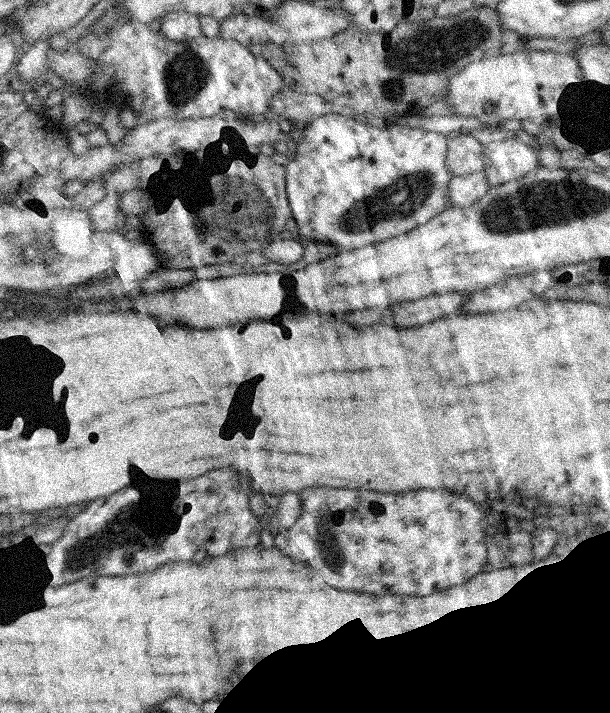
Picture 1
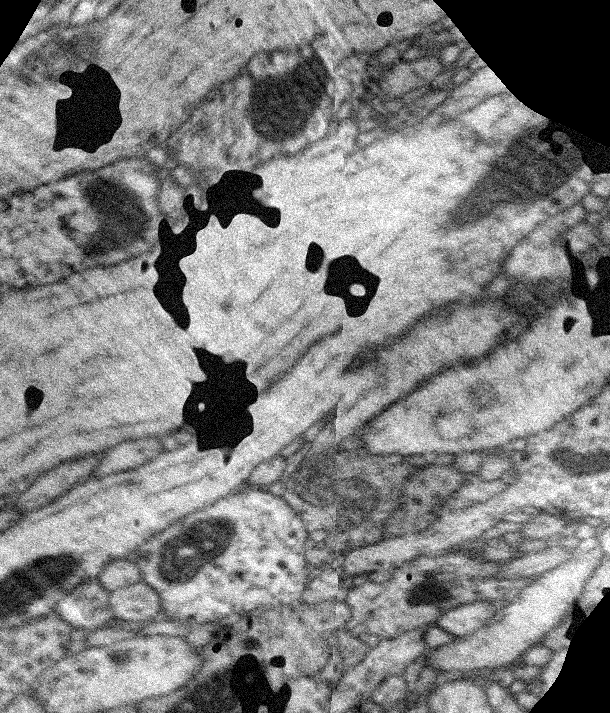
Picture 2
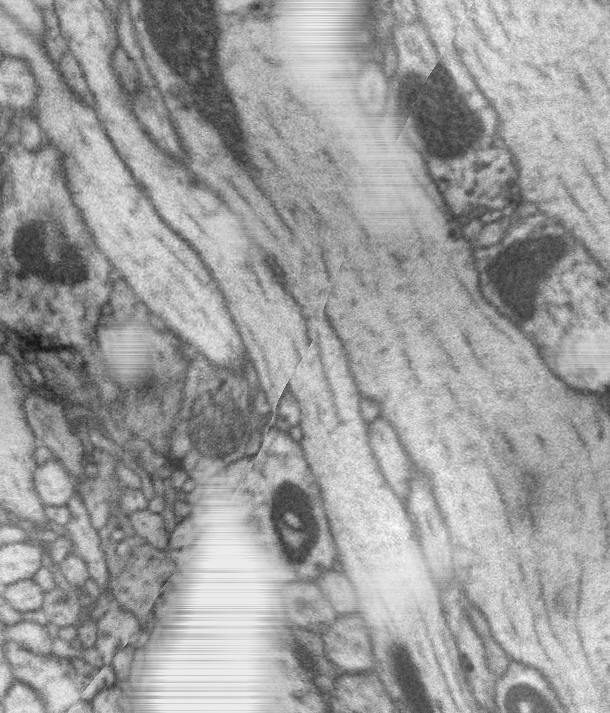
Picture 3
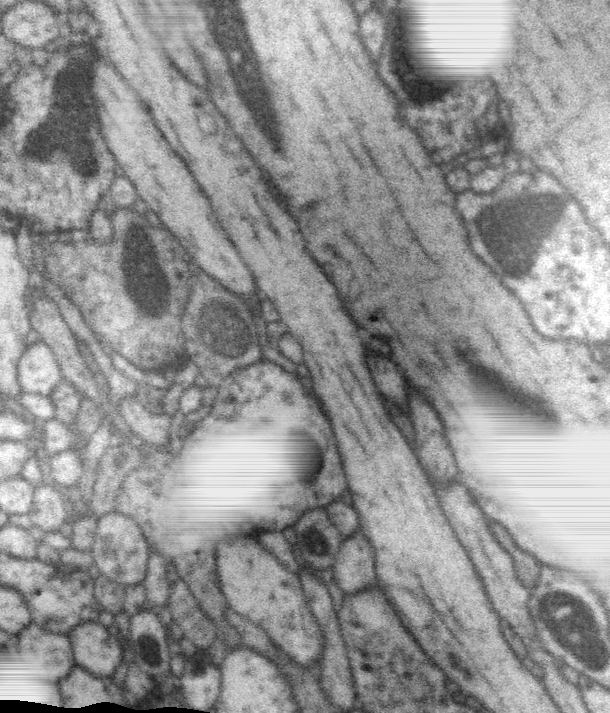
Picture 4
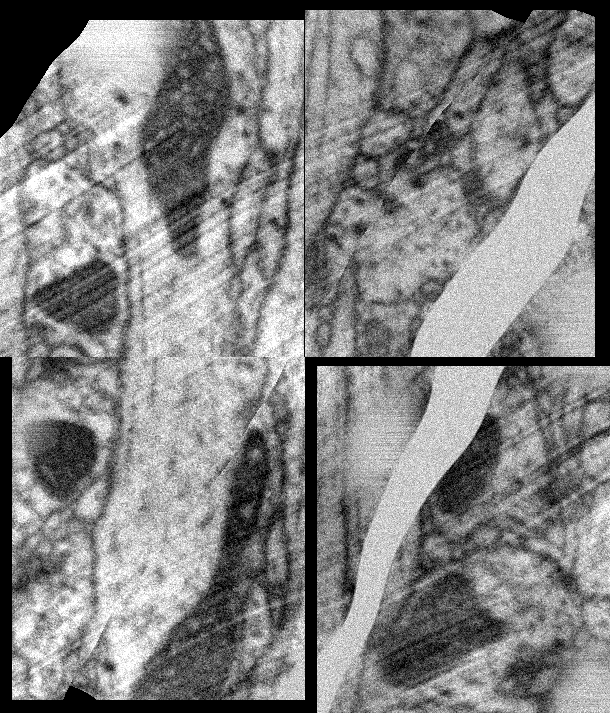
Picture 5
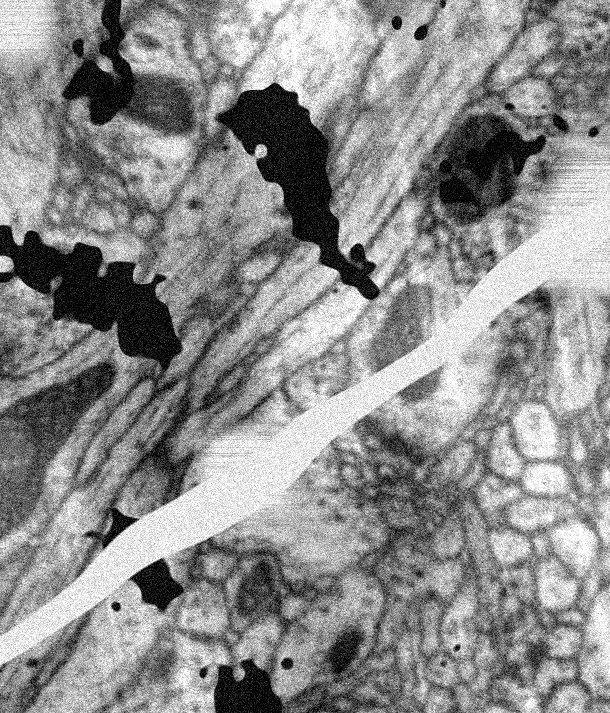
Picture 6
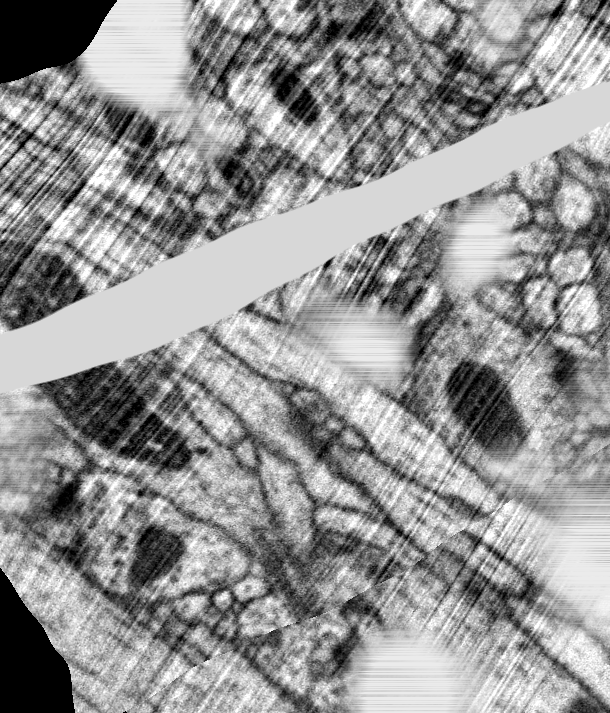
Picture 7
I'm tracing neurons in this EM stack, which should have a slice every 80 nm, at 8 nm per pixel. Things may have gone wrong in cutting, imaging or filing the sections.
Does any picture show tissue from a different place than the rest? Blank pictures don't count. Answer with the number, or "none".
none

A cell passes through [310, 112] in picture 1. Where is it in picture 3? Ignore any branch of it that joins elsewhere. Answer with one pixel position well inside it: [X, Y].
[145, 523]

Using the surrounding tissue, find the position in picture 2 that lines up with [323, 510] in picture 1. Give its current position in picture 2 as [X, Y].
[134, 223]

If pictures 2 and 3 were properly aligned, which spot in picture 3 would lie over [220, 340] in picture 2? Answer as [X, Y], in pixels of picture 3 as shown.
[392, 316]

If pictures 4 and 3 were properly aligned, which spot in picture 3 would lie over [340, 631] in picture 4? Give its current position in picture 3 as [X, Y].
[333, 700]

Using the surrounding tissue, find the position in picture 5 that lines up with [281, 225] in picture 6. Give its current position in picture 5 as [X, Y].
[263, 422]

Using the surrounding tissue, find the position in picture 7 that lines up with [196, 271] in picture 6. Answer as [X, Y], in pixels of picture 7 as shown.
[288, 536]

